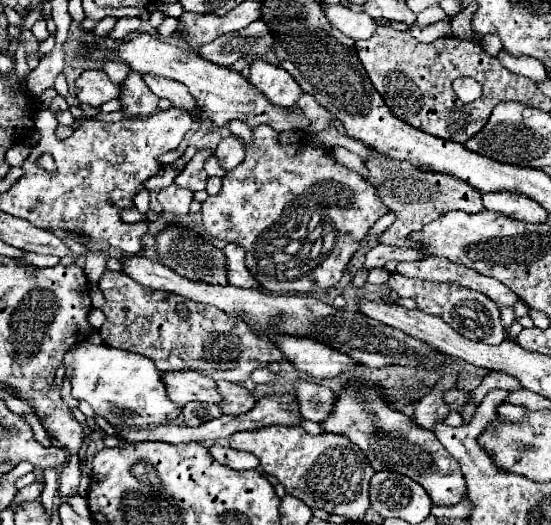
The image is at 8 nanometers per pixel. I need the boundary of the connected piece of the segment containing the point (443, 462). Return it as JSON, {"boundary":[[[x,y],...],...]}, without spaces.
{"boundary":[[[348,383],[336,399],[336,411],[322,427],[326,433],[340,433],[356,443],[376,471],[396,471],[412,477],[426,489],[434,505],[456,505],[468,493],[458,461],[442,447],[436,435],[426,429],[416,429],[410,417],[394,411],[374,385]]]}

